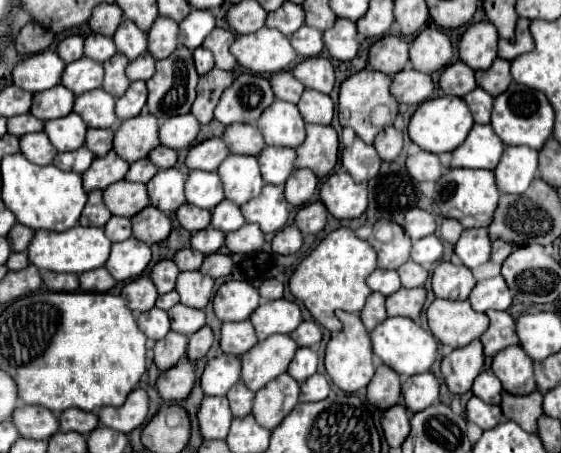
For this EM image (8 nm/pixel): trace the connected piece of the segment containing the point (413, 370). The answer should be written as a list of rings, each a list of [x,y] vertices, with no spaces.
[[[387,317],[383,323],[379,323],[377,329],[373,329],[371,343],[373,343],[375,355],[387,367],[393,367],[393,371],[397,371],[403,377],[429,371],[437,359],[437,341],[433,333],[425,331],[423,327],[413,323],[409,317]]]

